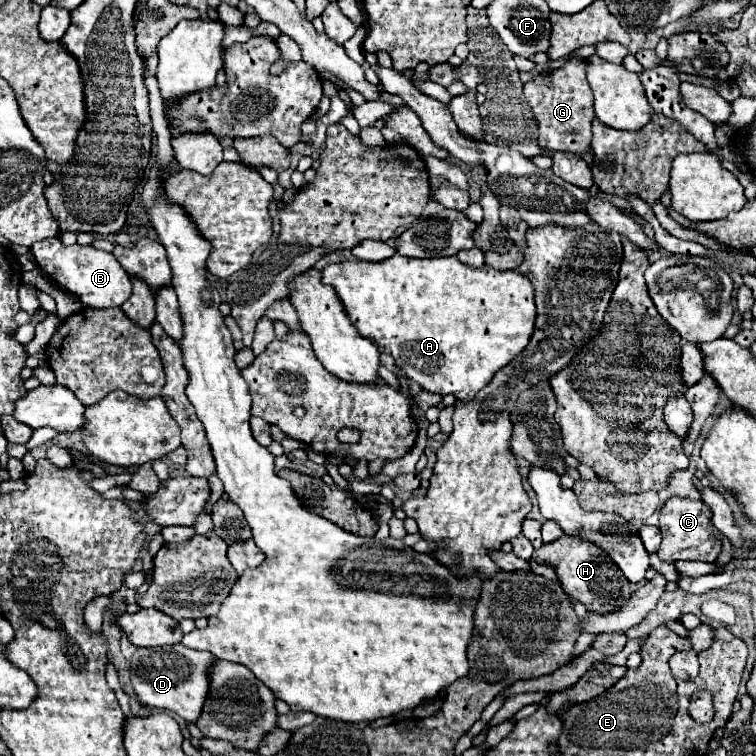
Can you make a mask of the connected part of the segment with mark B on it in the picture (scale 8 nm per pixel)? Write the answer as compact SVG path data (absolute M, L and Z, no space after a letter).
M60 238L40 240L30 248L30 252L34 254L38 266L44 270L48 280L62 286L66 292L78 296L84 308L104 310L104 308L122 306L132 294L130 276L122 270L122 266L110 252L102 252L96 250L94 246L80 246L80 244L66 246L60 242Z

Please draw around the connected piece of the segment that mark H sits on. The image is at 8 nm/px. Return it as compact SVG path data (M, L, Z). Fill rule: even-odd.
M562 536L556 542L542 546L542 564L552 564L558 570L558 580L566 594L574 600L580 600L586 610L596 614L608 614L622 608L630 598L630 582L626 576L614 566L614 560L606 556L604 550L598 550L592 542L584 538Z

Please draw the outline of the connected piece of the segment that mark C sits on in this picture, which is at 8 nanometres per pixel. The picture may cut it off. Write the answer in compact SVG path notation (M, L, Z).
M672 496L660 510L658 526L662 532L662 544L658 548L658 558L664 562L678 562L678 560L714 562L722 548L718 530L712 524L712 510L702 500Z

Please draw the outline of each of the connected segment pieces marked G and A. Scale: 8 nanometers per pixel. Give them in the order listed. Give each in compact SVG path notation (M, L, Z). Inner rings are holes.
M570 58L562 68L538 74L524 84L526 100L538 120L538 144L546 152L590 152L590 124L594 120L592 90L586 80L586 62L582 58Z
M398 252L394 256L390 256L388 260L382 260L382 262L362 262L362 260L352 260L352 262L340 262L340 264L330 264L322 270L322 282L324 284L330 284L336 288L344 308L346 308L346 314L348 318L352 320L352 324L358 328L358 332L372 340L380 350L388 352L396 364L400 368L404 368L406 364L406 374L416 382L420 384L424 390L428 392L438 392L442 396L446 394L454 394L456 400L460 402L470 402L490 380L492 376L504 368L510 360L514 360L530 342L530 336L534 332L534 318L536 318L536 306L534 306L534 286L532 282L522 276L522 272L518 270L494 270L492 266L480 266L480 268L474 268L474 266L464 266L462 262L458 262L458 258L406 258L406 256L400 256Z

